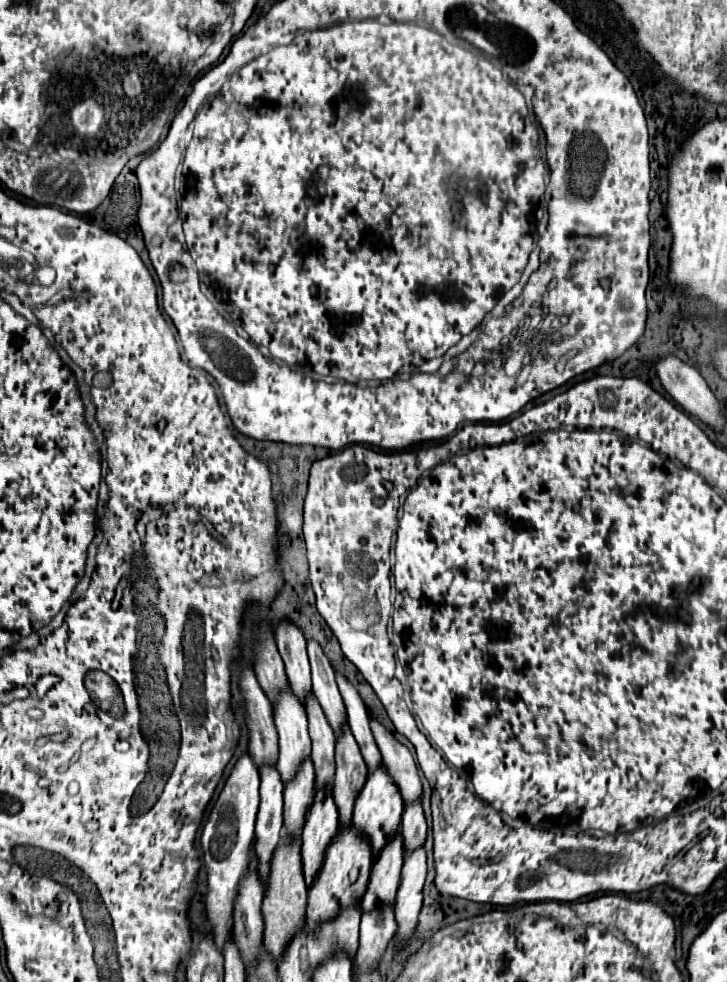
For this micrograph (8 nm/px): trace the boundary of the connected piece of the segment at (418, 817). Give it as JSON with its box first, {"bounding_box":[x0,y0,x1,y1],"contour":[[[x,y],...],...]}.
{"bounding_box":[401,802,427,854],"contour":[[[421,802],[405,806],[403,820],[401,820],[401,836],[405,838],[405,854],[409,854],[409,850],[415,850],[417,846],[425,844],[427,822],[423,816]]]}

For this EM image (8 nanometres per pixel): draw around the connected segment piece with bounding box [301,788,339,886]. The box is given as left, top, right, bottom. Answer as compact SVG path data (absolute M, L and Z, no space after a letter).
M323 788L315 792L313 806L309 808L307 822L303 828L303 874L305 884L309 886L309 878L317 874L321 868L321 854L325 852L325 846L329 846L333 834L337 834L337 806L331 796L331 788Z

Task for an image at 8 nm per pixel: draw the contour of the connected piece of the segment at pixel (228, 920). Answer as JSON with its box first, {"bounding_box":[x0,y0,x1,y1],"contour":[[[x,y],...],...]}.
{"bounding_box":[201,754,259,946],"contour":[[[243,754],[231,776],[225,782],[223,792],[219,794],[215,808],[211,810],[207,824],[201,836],[203,860],[209,874],[209,894],[207,894],[207,914],[209,922],[213,922],[213,930],[217,930],[217,946],[225,946],[225,938],[229,938],[229,930],[233,930],[233,898],[237,898],[237,886],[241,886],[241,878],[245,878],[249,868],[249,850],[253,842],[255,816],[259,808],[259,770],[253,764],[249,754]]]}

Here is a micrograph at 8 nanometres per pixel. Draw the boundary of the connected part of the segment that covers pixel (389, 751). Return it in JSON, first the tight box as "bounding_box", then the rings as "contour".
{"bounding_box":[371,722,421,802],"contour":[[[371,722],[371,730],[377,742],[377,748],[383,756],[383,768],[389,776],[397,782],[397,788],[401,790],[403,802],[417,802],[421,798],[421,780],[419,780],[419,768],[415,764],[415,758],[411,752],[395,740],[393,732],[389,732],[381,722]]]}

